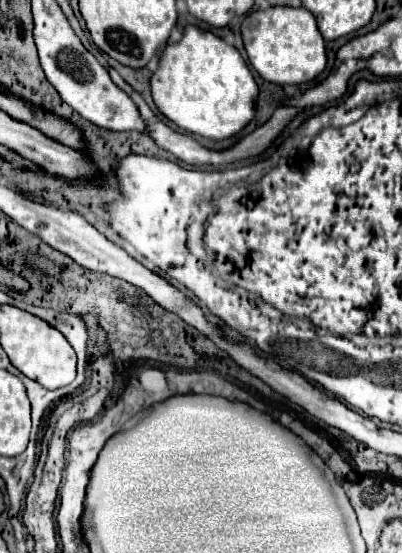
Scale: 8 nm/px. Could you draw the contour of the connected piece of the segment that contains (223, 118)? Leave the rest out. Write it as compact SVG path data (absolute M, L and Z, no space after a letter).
M186 26L178 44L168 44L160 68L150 80L158 110L178 128L208 138L226 140L250 124L256 114L258 84L242 54L212 32Z

